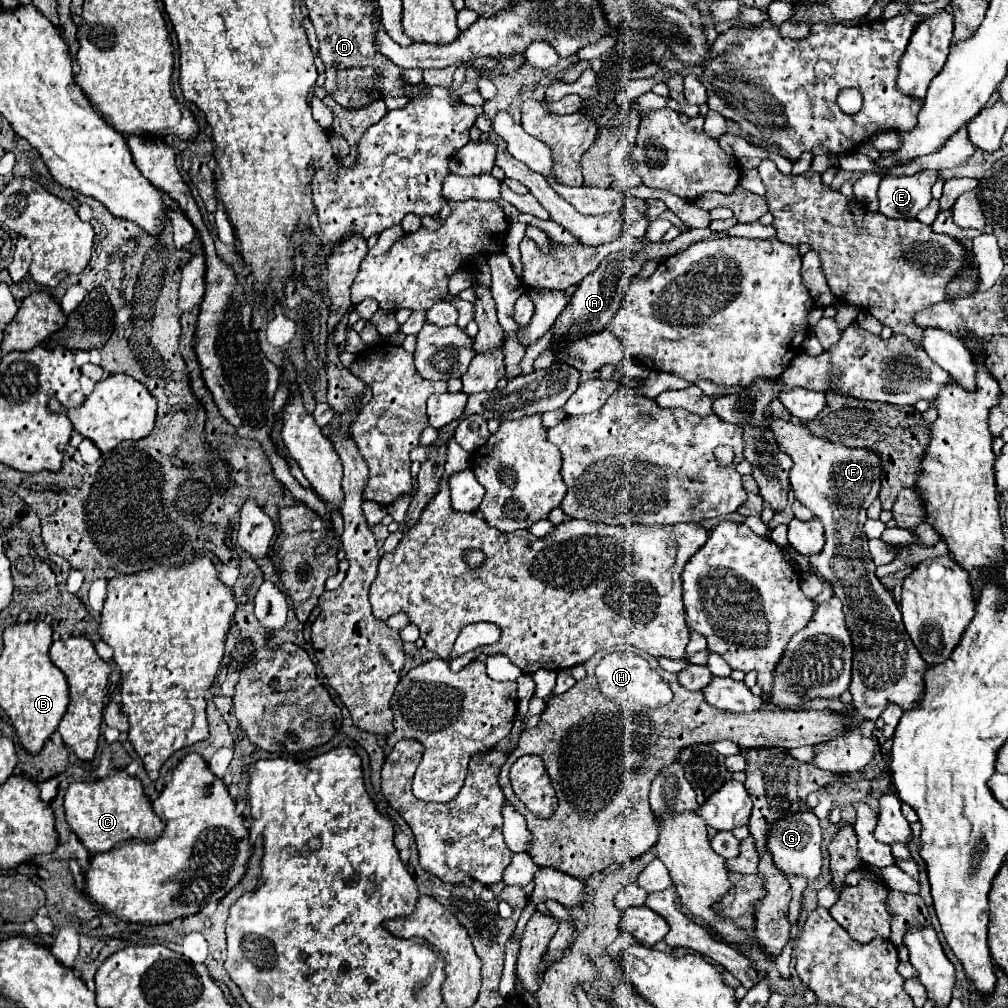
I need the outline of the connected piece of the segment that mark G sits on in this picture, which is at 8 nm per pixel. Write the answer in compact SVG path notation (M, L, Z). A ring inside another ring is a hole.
M798 810L792 814L786 814L784 818L776 820L768 828L766 836L766 848L772 854L772 860L778 870L784 872L796 872L802 874L808 882L816 880L822 868L822 832L818 826L818 818L810 810Z

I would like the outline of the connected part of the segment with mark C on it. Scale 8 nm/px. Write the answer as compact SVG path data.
M124 770L96 782L70 784L64 796L64 808L68 826L92 856L108 852L126 840L158 840L164 832L164 822L154 814L140 780L128 776Z

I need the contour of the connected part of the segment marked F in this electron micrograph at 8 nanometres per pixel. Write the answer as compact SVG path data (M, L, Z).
M768 418L766 428L774 434L776 446L794 462L790 484L796 498L804 506L810 506L822 520L820 522L816 516L810 520L792 518L788 524L788 542L798 554L810 556L810 566L824 574L832 584L834 594L844 604L846 626L854 644L850 694L854 698L856 714L874 722L890 704L900 706L904 712L914 710L924 696L924 670L928 664L912 644L892 594L874 576L876 566L864 534L866 508L880 492L882 466L878 454L868 448L848 448L840 442L828 442L814 436L808 426L800 422L794 424L792 420Z

